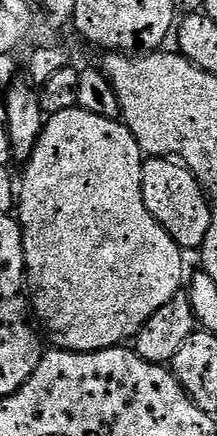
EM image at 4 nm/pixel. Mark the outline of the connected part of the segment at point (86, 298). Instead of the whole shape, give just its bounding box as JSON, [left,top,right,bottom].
[16,108,184,352]

